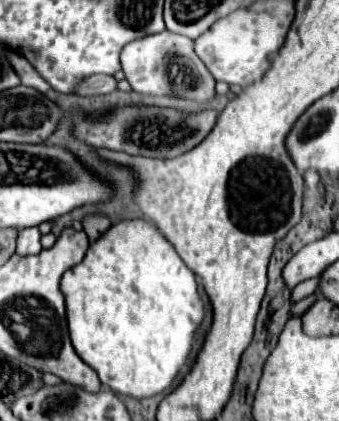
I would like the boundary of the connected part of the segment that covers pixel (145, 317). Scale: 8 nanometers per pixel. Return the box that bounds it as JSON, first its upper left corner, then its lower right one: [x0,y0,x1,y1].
[60,219,206,399]

